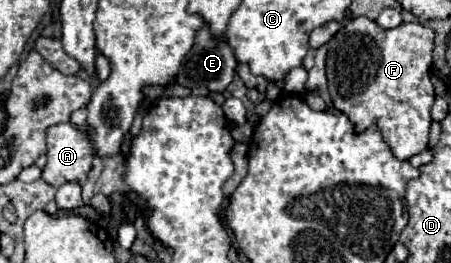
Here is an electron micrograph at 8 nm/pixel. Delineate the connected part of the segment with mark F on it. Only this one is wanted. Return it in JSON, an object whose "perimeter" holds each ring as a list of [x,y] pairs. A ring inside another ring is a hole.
{"perimeter":[[[359,16],[359,18],[345,20],[343,28],[327,42],[329,46],[327,80],[329,80],[333,106],[353,122],[357,132],[365,132],[367,128],[377,126],[383,140],[389,144],[391,152],[399,160],[409,160],[411,156],[427,148],[429,128],[431,128],[431,106],[435,100],[435,90],[429,80],[433,36],[435,36],[433,30],[421,24],[403,22],[399,28],[385,30],[385,28],[379,28],[367,16]]]}

